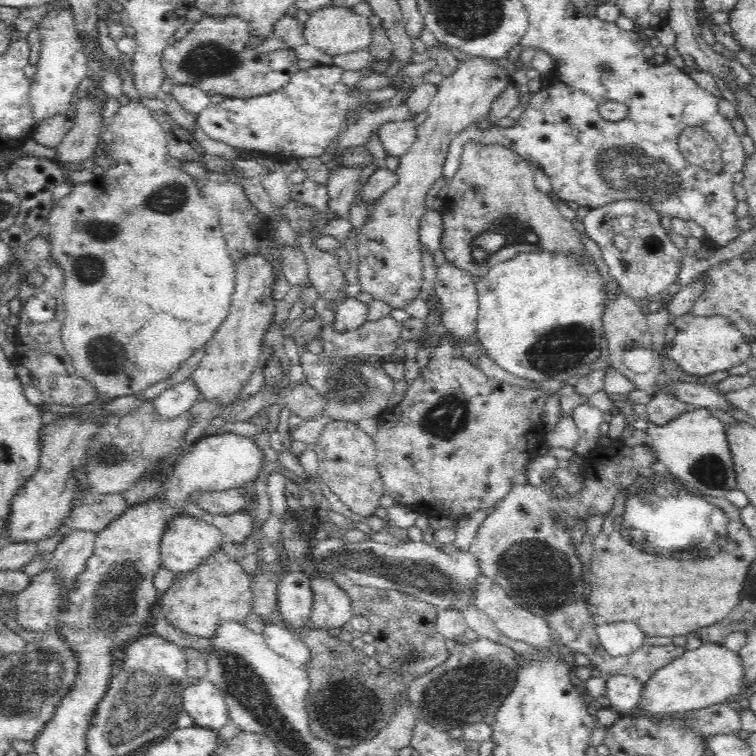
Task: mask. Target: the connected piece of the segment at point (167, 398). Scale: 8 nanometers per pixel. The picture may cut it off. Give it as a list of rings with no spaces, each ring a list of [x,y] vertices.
[[[188,376],[184,382],[162,391],[153,402],[157,404],[161,414],[178,415],[190,410],[200,398],[202,394],[199,386],[191,376]]]

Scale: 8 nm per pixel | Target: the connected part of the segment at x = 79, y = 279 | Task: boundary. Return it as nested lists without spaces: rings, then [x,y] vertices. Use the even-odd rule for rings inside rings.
[[[132,101],[121,106],[112,116],[112,121],[108,124],[101,141],[108,166],[104,168],[100,176],[96,176],[92,181],[73,186],[70,194],[55,202],[47,218],[48,232],[45,235],[50,238],[51,258],[63,271],[65,278],[62,298],[65,317],[61,340],[67,353],[71,356],[77,374],[90,379],[98,390],[112,398],[138,394],[149,386],[162,382],[165,378],[172,376],[172,373],[180,368],[182,362],[188,360],[196,350],[204,348],[205,344],[217,333],[221,324],[229,317],[237,285],[237,263],[230,255],[219,210],[201,192],[200,186],[196,184],[198,180],[192,178],[181,168],[168,164],[165,133],[166,126],[159,124],[152,116],[150,109],[142,102]]]

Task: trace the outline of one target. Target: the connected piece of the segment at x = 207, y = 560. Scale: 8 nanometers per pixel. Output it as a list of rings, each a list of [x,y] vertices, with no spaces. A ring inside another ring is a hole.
[[[220,546],[210,550],[190,572],[175,573],[172,586],[158,597],[158,605],[166,619],[178,629],[210,638],[224,619],[237,619],[245,623],[253,610],[251,574],[240,565],[240,559],[232,559]]]

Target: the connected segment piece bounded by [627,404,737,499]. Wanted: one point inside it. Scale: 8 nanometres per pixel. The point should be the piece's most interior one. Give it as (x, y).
(693, 448)

